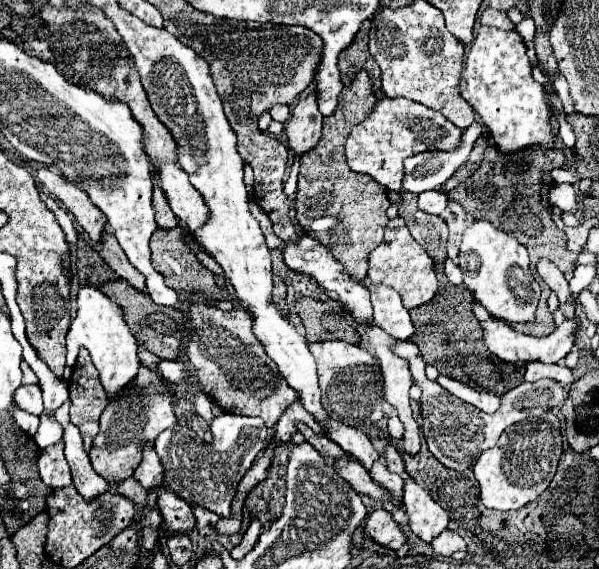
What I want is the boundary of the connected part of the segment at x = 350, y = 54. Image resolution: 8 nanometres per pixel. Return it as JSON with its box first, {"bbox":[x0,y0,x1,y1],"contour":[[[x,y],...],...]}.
{"bbox":[338,21,380,91],"contour":[[[368,21],[362,23],[358,37],[354,37],[354,43],[350,43],[350,47],[346,47],[346,51],[340,53],[338,67],[342,73],[344,85],[348,85],[356,77],[356,73],[364,69],[370,73],[374,89],[380,91],[380,67],[374,63],[372,55],[368,53],[368,29],[370,29],[370,23]]]}

